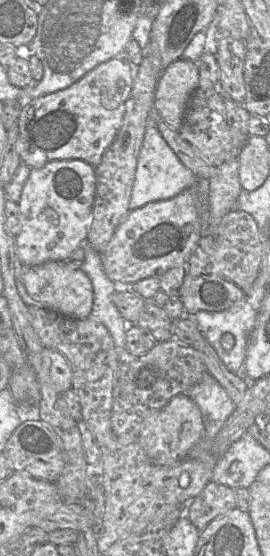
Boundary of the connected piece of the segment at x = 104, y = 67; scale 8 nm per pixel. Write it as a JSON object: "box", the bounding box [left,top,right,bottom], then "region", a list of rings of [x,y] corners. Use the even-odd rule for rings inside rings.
{"box":[17,57,136,169],"region":[[[115,57],[99,64],[70,87],[22,106],[17,141],[21,162],[39,169],[54,160],[80,159],[95,167],[122,125],[136,69],[126,57]]]}

